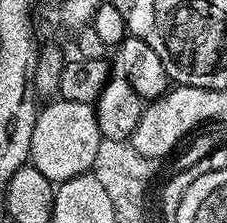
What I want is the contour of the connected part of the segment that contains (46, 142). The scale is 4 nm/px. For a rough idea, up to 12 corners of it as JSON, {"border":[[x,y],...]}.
{"border":[[60,98],[36,115],[30,165],[54,184],[89,173],[95,105]]}

